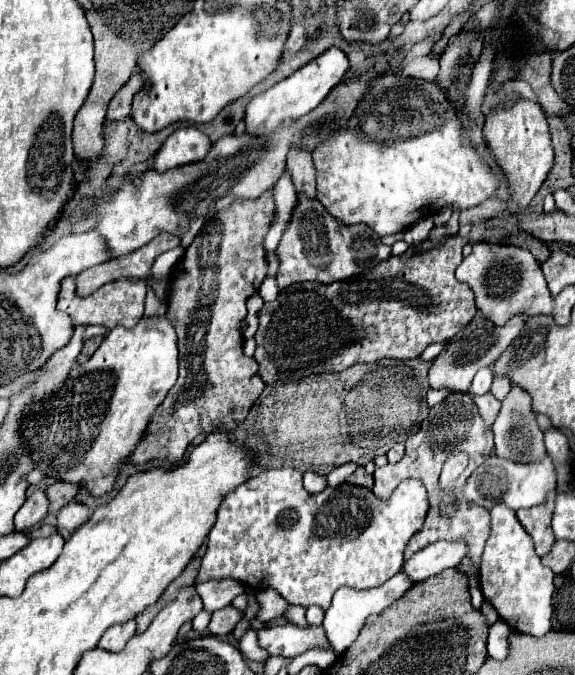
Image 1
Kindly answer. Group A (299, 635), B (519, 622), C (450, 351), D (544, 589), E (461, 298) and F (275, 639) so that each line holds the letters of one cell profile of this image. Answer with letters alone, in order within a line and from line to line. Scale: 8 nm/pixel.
A F
B D
C
E

